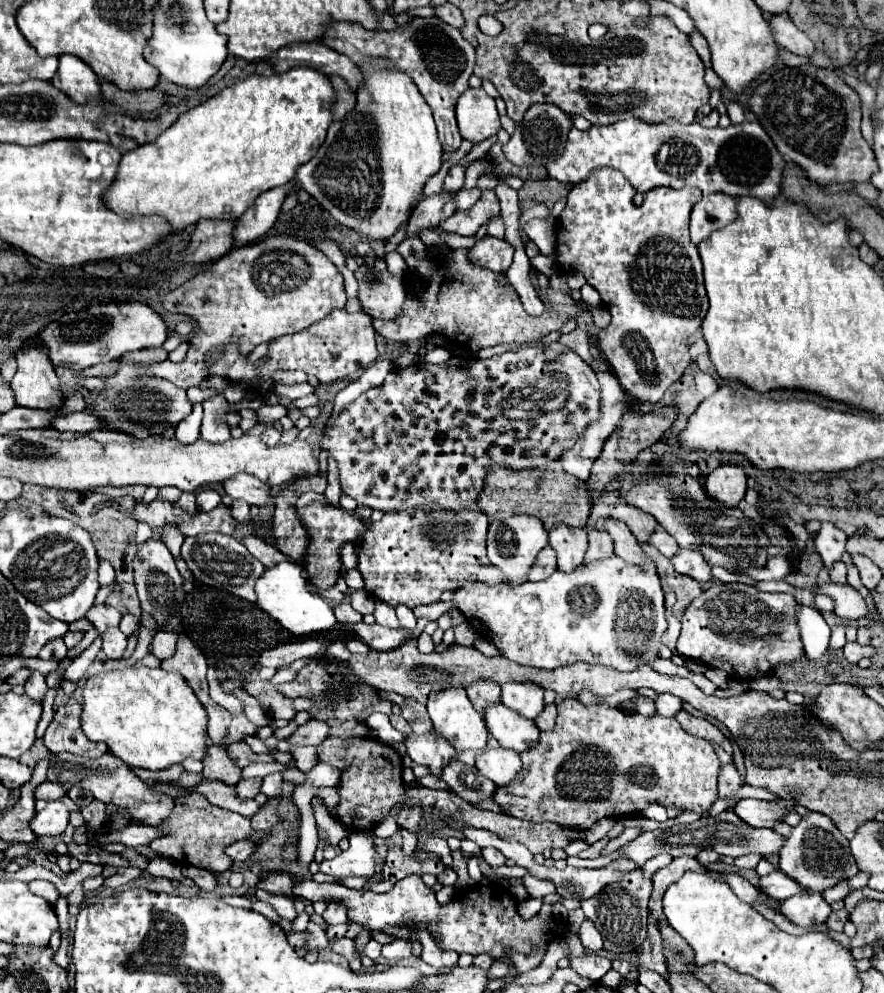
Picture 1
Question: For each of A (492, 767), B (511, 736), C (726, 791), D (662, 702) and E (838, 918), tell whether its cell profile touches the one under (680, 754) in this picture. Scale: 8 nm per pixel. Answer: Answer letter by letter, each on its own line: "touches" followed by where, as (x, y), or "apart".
A: touches (516, 774)
B: touches (533, 745)
C: touches (717, 781)
D: touches (665, 716)
E: apart

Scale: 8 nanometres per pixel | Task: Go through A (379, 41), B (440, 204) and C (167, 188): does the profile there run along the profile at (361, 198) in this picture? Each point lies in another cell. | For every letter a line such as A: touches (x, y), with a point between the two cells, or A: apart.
A: touches (419, 94)
B: touches (413, 209)
C: touches (315, 153)

